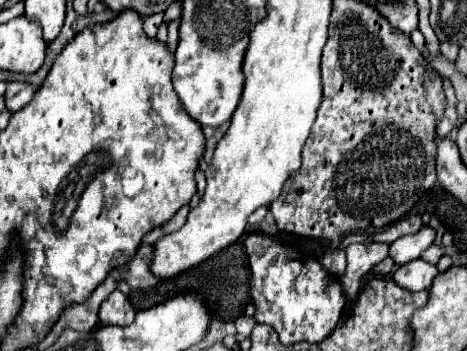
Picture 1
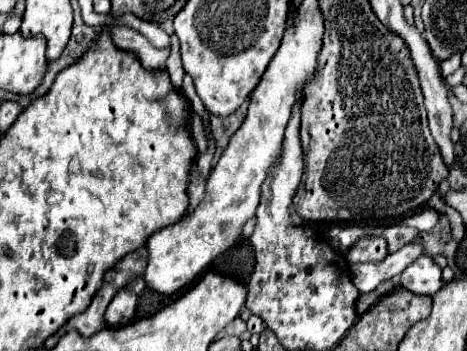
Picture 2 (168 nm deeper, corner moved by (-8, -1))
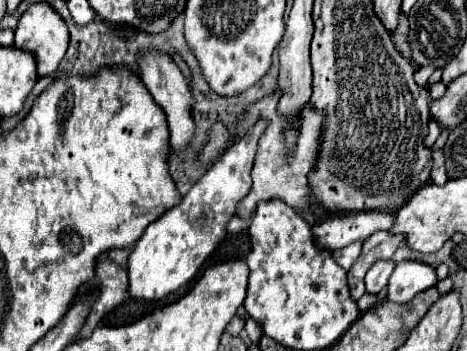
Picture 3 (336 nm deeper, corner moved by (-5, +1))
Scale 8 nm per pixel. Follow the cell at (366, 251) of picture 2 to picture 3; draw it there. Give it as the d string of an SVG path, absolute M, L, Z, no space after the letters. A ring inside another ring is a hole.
M355 241L355 243L347 245L345 249L339 249L337 253L333 253L333 259L337 261L337 265L341 265L345 271L349 271L351 265L355 263L355 259L361 253L361 247L363 247L363 243L361 241Z

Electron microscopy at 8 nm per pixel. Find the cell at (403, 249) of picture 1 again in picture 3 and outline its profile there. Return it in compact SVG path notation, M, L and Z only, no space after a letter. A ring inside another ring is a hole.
M377 261L371 265L371 269L365 275L365 291L371 295L377 295L383 287L387 287L387 281L395 269L393 261Z

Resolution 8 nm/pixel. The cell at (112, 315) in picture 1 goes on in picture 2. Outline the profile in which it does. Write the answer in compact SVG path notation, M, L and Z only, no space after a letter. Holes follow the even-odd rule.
M130 287L120 289L106 311L108 325L128 325L136 319L136 293Z

